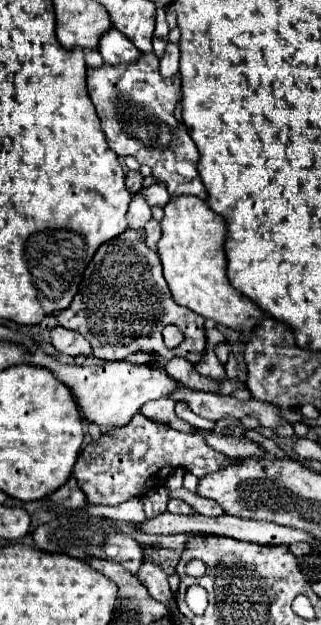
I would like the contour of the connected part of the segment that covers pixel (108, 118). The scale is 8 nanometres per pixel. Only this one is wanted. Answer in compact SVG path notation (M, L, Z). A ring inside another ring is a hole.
M142 53L140 63L118 63L116 67L104 63L98 69L88 67L86 81L88 81L90 99L102 121L102 131L106 135L106 141L110 149L116 151L116 155L132 155L140 165L148 165L152 169L152 175L158 179L158 183L164 183L168 187L170 197L196 195L200 199L206 199L204 183L196 171L198 149L190 139L186 125L174 119L174 107L180 99L180 83L182 83L180 75L174 75L172 79L164 79L158 71L158 57L154 53L148 55Z

